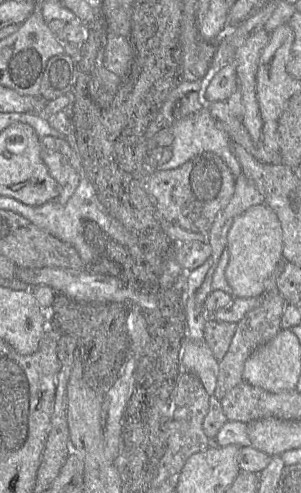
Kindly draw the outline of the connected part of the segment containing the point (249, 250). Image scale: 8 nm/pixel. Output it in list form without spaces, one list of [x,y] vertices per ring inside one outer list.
[[[266,204],[255,205],[234,219],[227,237],[226,248],[229,251],[229,263],[225,276],[232,288],[232,296],[237,298],[252,298],[262,296],[276,267],[282,262],[283,232],[276,213]]]

